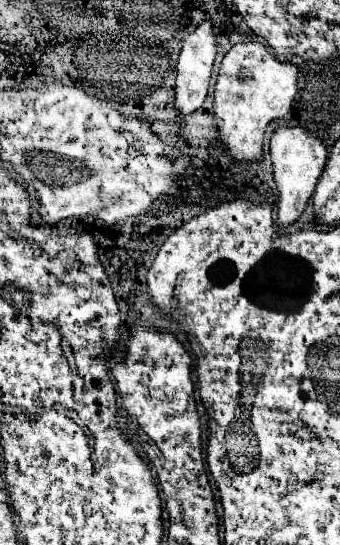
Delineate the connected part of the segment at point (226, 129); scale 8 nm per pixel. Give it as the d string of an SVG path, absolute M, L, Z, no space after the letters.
M238 43L234 45L218 71L214 87L214 115L220 129L220 139L228 147L230 155L238 161L260 161L262 139L272 119L284 117L298 93L298 67L294 63L282 63L262 43Z

